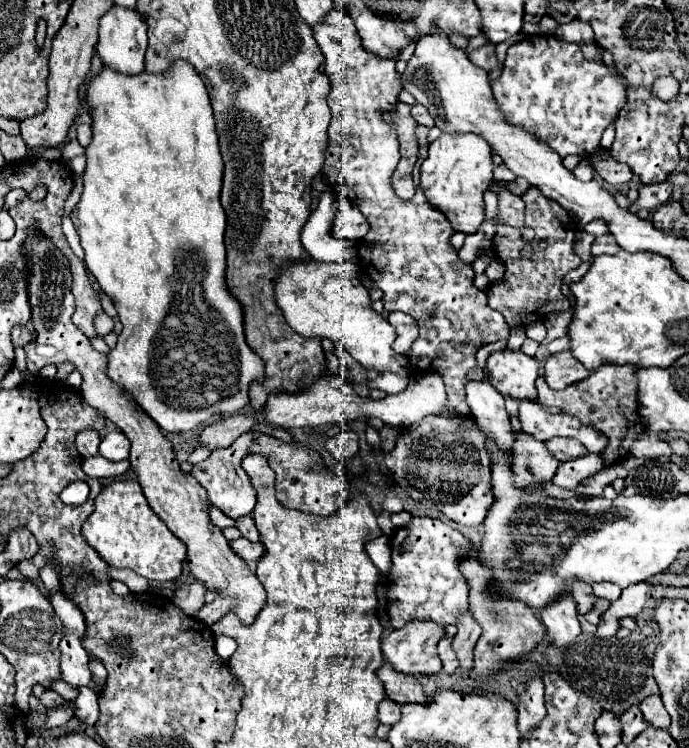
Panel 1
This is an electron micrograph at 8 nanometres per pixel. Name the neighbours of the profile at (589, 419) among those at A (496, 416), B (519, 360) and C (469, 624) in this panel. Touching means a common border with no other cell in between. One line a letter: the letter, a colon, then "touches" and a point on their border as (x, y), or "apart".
A: apart
B: touches (536, 388)
C: apart

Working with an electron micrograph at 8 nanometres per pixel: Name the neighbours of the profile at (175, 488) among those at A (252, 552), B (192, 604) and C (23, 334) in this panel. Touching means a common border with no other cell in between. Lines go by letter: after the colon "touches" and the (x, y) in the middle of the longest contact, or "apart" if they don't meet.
A: touches (235, 552)
B: touches (202, 582)
C: touches (29, 342)

